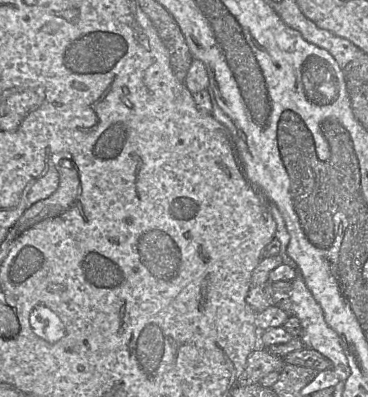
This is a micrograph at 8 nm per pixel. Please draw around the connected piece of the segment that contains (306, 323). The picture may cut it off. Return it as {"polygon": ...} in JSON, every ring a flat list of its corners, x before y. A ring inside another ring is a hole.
{"polygon":[[300,273,292,281,290,298,293,315,299,318,302,332,300,338,308,348,313,348,327,357,340,381,345,381,350,373,347,357,340,337,325,321,323,309,305,284]]}

